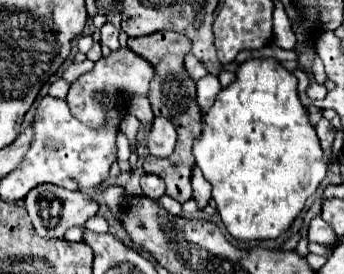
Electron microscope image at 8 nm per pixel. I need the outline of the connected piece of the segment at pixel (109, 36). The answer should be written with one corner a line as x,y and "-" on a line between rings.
104,23
102,25
102,29
100,29
100,33
102,33
102,43
104,45
108,45
112,51
116,51
120,45
118,45
118,29
112,25
112,23

